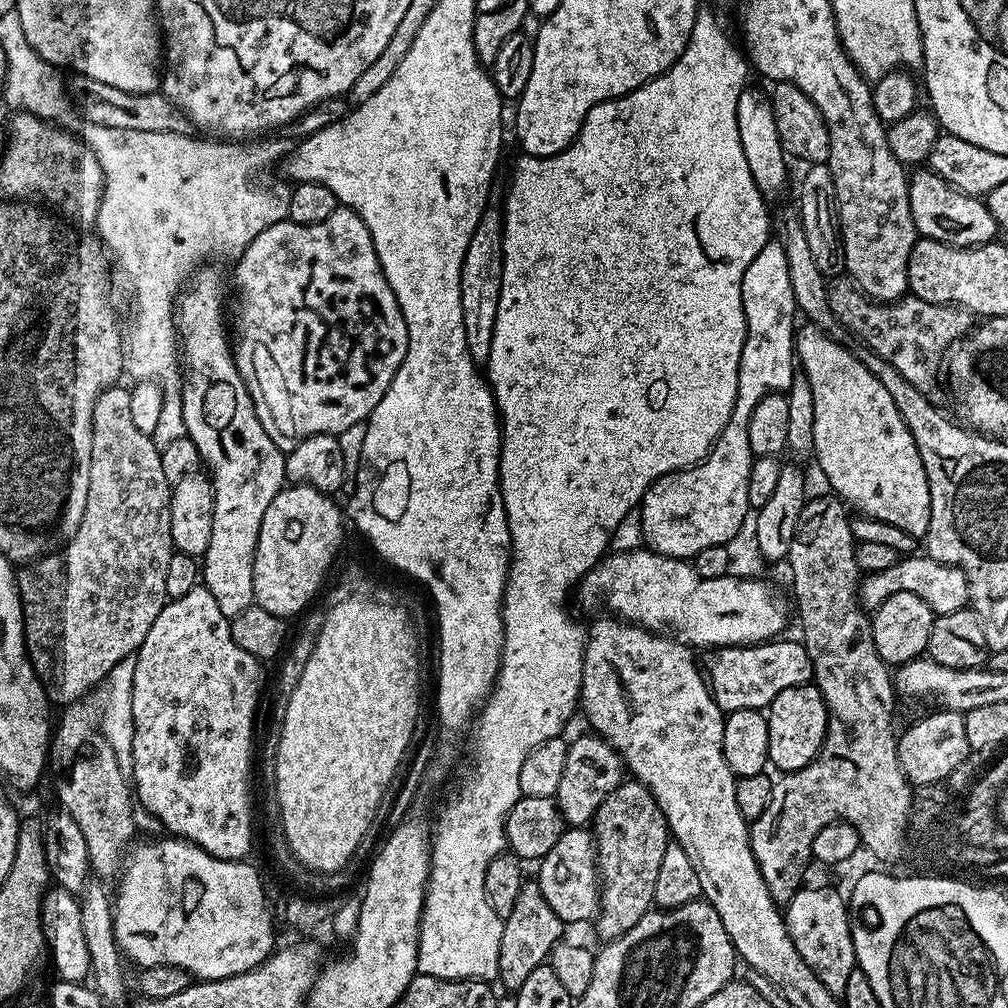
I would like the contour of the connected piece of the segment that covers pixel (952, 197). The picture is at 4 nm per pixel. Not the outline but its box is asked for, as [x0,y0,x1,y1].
[908,170,998,248]

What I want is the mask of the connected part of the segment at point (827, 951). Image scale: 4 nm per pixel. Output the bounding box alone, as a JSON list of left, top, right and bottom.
[783,887,858,997]

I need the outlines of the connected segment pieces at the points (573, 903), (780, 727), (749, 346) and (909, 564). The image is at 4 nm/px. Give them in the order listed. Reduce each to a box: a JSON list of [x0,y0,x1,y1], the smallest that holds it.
[[534,827,600,925],[766,682,828,773],[638,242,798,560],[858,554,969,615]]

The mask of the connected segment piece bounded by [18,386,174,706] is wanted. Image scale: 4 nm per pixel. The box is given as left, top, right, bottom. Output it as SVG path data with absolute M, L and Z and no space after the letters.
M123 386L108 388L101 393L94 404L93 410L93 456L90 462L89 492L86 494L85 512L82 520L78 523L77 532L68 539L63 548L49 552L41 556L39 560L29 563L19 573L18 587L20 590L20 609L24 615L24 648L28 652L28 661L36 671L36 677L40 679L40 685L44 687L49 701L53 705L67 706L79 701L92 687L103 685L108 679L110 670L118 662L129 659L140 647L150 634L150 626L154 626L154 618L162 614L165 604L168 603L166 594L166 565L170 563L173 554L172 535L170 534L170 502L172 501L172 485L168 483L166 473L162 470L162 458L160 449L152 436L142 434L138 426L134 426L134 417L130 414L131 391Z

